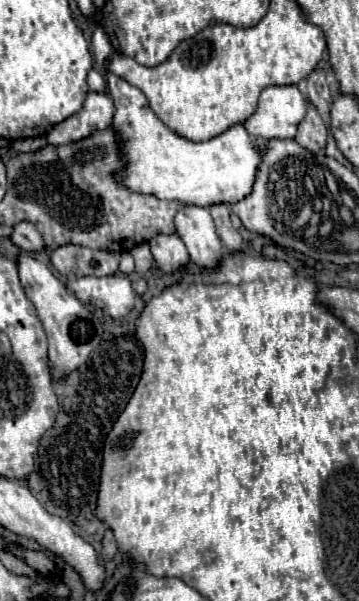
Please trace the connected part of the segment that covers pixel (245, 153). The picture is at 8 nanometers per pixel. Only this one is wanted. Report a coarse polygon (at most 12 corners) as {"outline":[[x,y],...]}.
{"outline":[[108,69],[126,185],[212,207],[250,195],[260,141],[234,125],[194,143]]}

